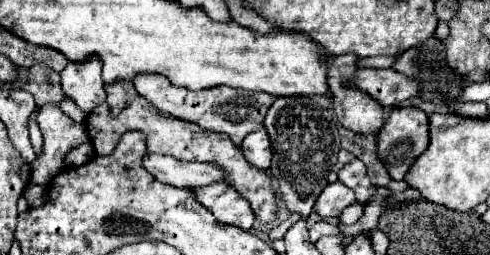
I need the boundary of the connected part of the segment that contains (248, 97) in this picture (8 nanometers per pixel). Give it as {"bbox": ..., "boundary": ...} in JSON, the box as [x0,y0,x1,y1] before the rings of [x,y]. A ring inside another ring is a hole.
{"bbox":[133,74,275,146],"boundary":[[[139,74],[133,78],[133,86],[137,94],[141,94],[147,102],[151,102],[157,110],[163,110],[163,114],[169,114],[173,118],[181,118],[187,122],[195,122],[209,132],[223,132],[231,138],[235,146],[241,146],[243,138],[249,132],[263,128],[265,114],[269,106],[275,102],[275,96],[267,92],[231,90],[227,86],[215,86],[215,88],[207,88],[199,92],[187,90],[187,88],[175,88],[161,74]]]}

